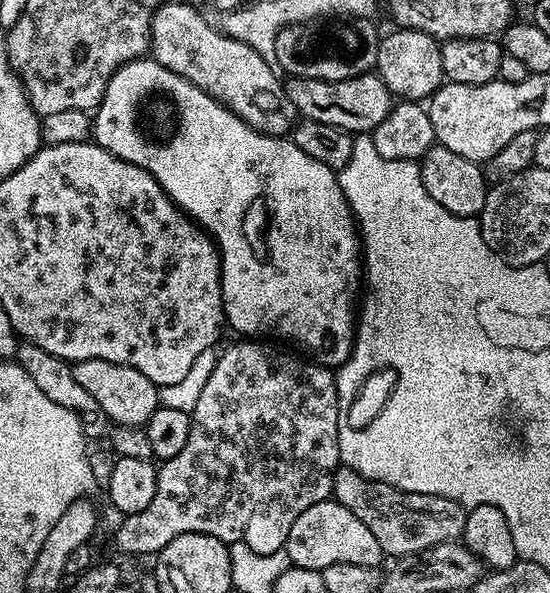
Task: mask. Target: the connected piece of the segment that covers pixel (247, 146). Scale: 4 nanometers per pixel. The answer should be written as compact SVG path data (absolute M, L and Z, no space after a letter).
M150 56L134 58L119 68L119 71L107 81L97 109L93 114L93 141L96 146L113 152L126 162L137 164L161 184L163 191L177 204L180 210L191 218L202 230L211 235L215 246L219 249L221 259L221 296L223 297L223 317L226 325L236 330L239 336L263 336L259 334L276 334L279 338L288 338L299 346L311 350L310 357L314 361L328 367L337 368L351 354L355 347L355 327L357 325L357 299L361 294L361 279L365 271L361 265L361 239L357 233L355 217L351 215L349 204L341 192L341 184L336 171L329 169L321 160L313 160L306 152L301 152L290 137L262 134L255 130L241 116L223 106L216 98L210 98L197 84L185 80L185 76L177 76L177 72L169 72L161 63Z

